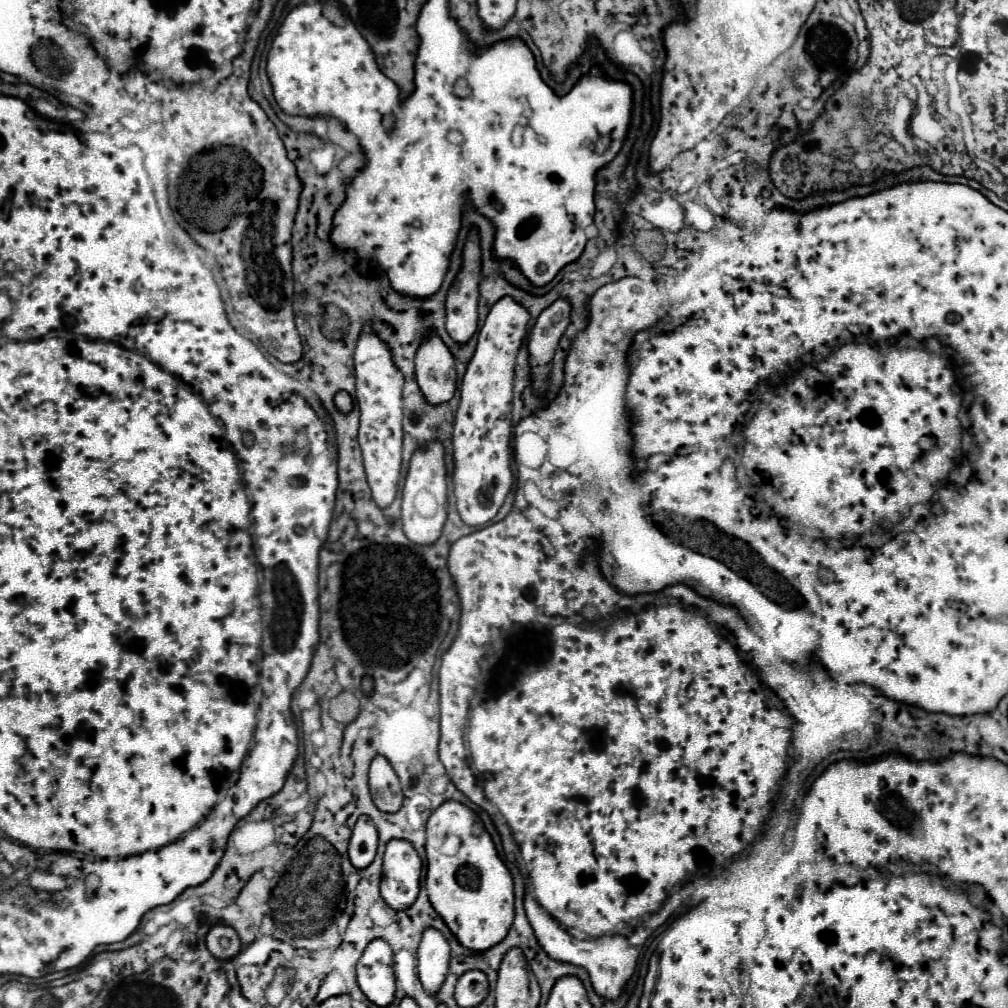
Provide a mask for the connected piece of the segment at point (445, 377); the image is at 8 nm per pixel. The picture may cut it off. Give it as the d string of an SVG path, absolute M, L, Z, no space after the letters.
M430 333L416 351L416 379L432 405L450 401L456 391L454 357L438 333Z

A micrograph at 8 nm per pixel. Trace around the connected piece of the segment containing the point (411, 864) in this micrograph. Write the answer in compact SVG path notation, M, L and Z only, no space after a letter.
M390 839L384 851L380 893L384 901L400 911L408 909L420 891L422 859L406 839Z

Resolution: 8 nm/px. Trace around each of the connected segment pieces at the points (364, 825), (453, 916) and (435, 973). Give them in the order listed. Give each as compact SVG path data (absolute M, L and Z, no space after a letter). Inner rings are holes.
M360 815L360 819L352 829L350 847L348 847L352 865L358 869L368 867L376 855L376 845L378 845L378 831L372 819L368 815Z
M444 801L430 815L426 835L426 891L432 907L440 913L464 947L472 951L486 951L488 947L494 947L506 937L514 921L514 883L508 867L498 857L490 833L464 803ZM446 835L448 837L442 845ZM440 845L442 853L446 855L440 853Z
M426 927L418 947L418 977L428 993L436 993L446 979L450 945L446 937L434 927Z

